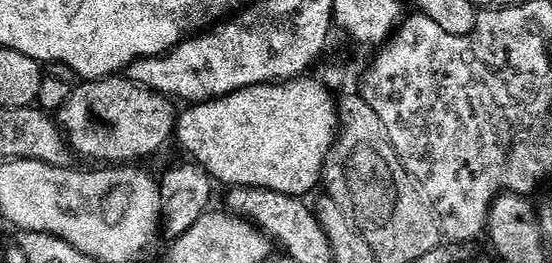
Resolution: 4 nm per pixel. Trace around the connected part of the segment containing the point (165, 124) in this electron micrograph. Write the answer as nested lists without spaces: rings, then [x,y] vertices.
[[[114,76],[105,78],[105,106],[77,106],[70,100],[56,111],[55,118],[76,157],[86,158],[89,164],[115,167],[140,163],[140,158],[151,157],[171,142],[179,117],[173,106],[170,99],[132,82],[128,76]]]

